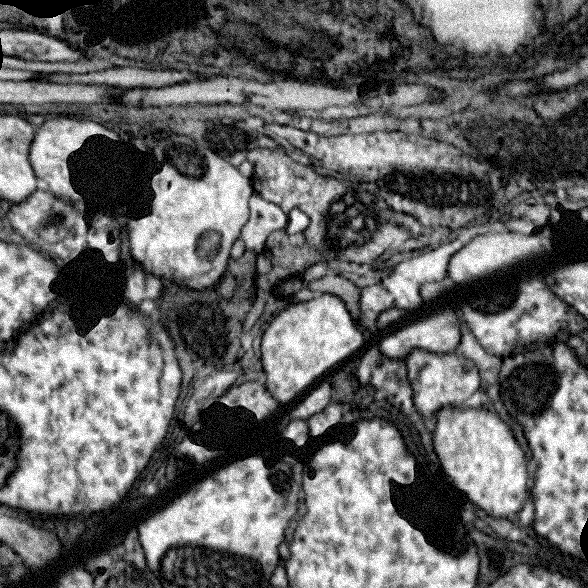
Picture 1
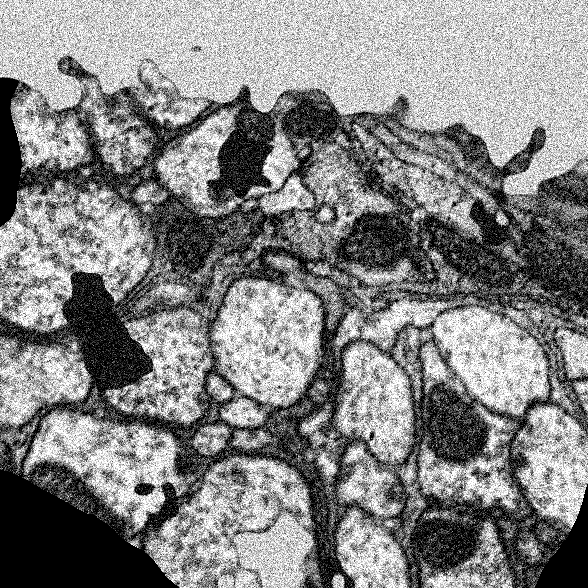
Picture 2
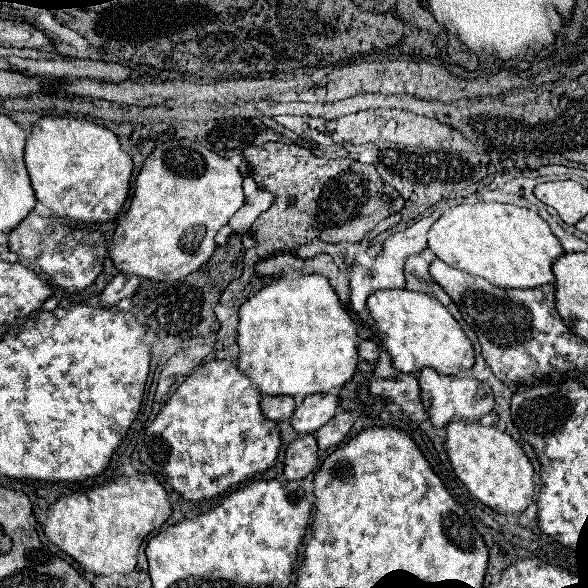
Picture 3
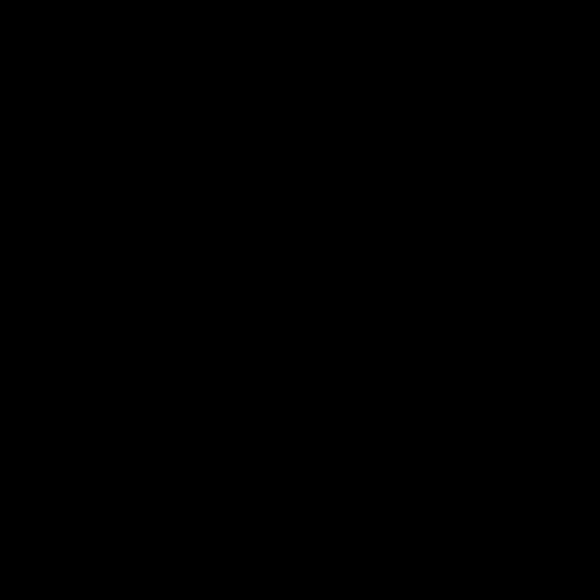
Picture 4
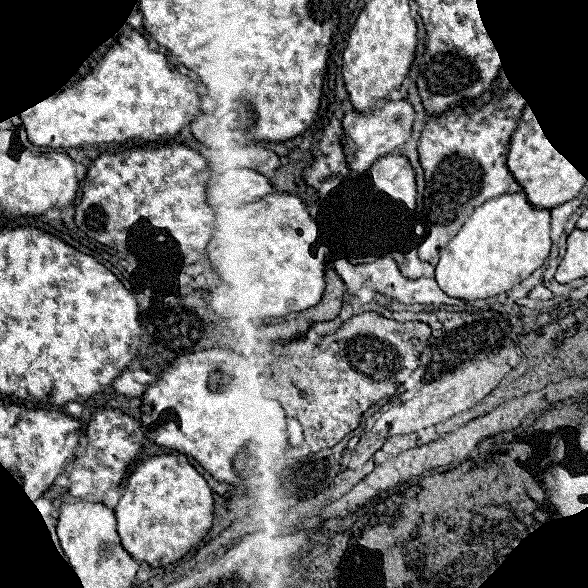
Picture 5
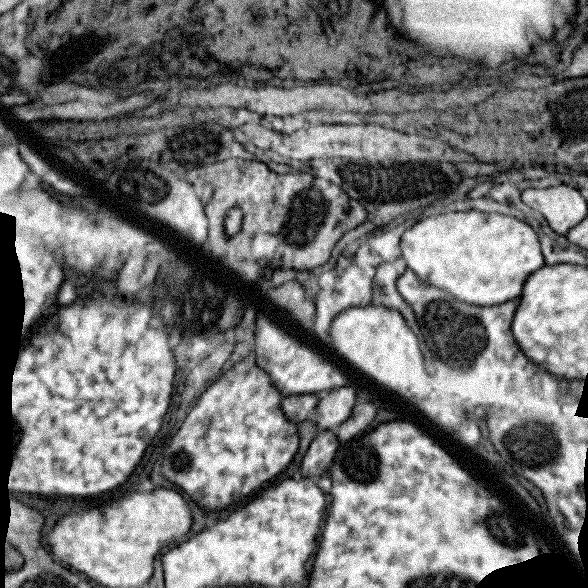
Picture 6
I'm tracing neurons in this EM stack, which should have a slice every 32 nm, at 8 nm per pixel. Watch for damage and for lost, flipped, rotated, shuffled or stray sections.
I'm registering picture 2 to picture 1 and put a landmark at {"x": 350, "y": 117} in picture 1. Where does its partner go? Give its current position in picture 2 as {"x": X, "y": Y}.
{"x": 429, "y": 153}

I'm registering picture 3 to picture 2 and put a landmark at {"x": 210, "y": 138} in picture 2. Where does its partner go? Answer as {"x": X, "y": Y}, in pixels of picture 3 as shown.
{"x": 152, "y": 195}

